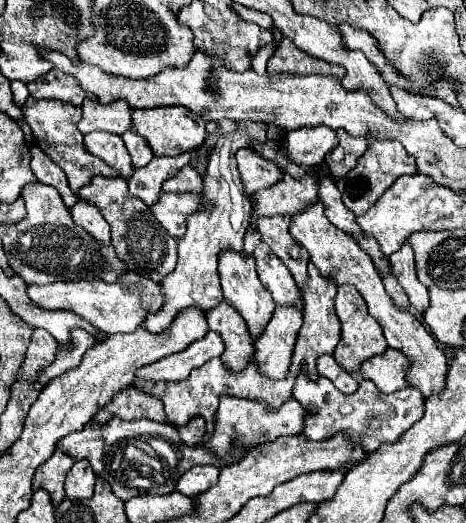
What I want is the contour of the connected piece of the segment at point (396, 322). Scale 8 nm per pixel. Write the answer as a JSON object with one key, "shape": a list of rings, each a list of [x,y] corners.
{"shape":[[[309,205],[303,211],[295,213],[291,217],[291,227],[289,233],[291,237],[303,245],[309,255],[311,255],[311,263],[327,277],[333,275],[337,285],[353,285],[361,297],[365,299],[369,313],[379,321],[379,325],[383,327],[383,335],[387,339],[387,345],[391,349],[401,351],[409,361],[409,369],[407,369],[407,383],[415,389],[419,389],[423,393],[423,399],[429,399],[433,395],[439,395],[445,389],[445,375],[447,375],[447,359],[445,355],[437,349],[435,339],[427,333],[427,329],[421,325],[421,321],[417,321],[409,311],[399,311],[391,297],[387,295],[381,277],[377,277],[377,269],[373,269],[373,261],[369,261],[369,257],[365,257],[365,253],[361,253],[361,249],[357,249],[357,243],[351,241],[351,237],[347,233],[341,233],[341,229],[337,229],[335,225],[329,223],[329,219],[323,213],[323,205]]]}

